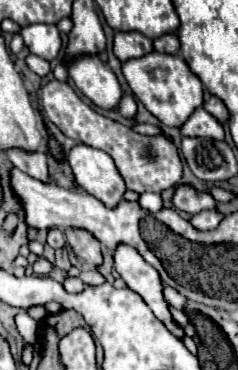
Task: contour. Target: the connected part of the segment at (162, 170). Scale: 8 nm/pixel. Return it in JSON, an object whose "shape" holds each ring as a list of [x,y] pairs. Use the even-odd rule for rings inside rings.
{"shape":[[[50,80],[46,86],[40,88],[40,100],[42,100],[42,108],[46,112],[46,118],[52,124],[56,124],[68,138],[74,138],[92,148],[100,148],[114,158],[116,168],[122,174],[128,190],[134,190],[138,194],[142,194],[142,192],[158,192],[160,194],[164,190],[180,184],[182,162],[178,156],[178,148],[166,134],[144,136],[116,120],[110,120],[110,118],[98,114],[66,82]]]}

